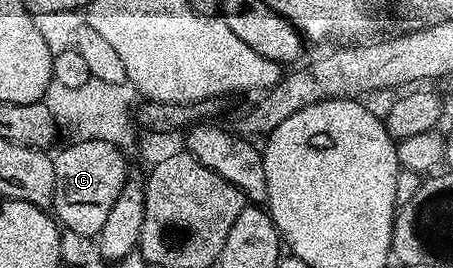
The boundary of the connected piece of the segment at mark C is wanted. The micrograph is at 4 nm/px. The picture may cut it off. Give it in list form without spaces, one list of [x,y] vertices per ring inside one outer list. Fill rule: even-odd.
[[[84,138],[54,155],[53,180],[55,200],[53,214],[64,230],[98,236],[109,216],[121,188],[129,181],[124,151],[105,140]]]

